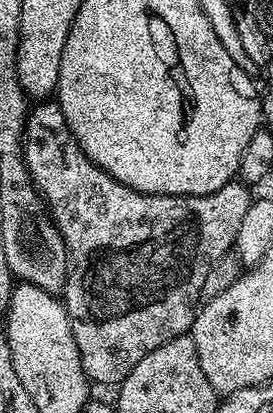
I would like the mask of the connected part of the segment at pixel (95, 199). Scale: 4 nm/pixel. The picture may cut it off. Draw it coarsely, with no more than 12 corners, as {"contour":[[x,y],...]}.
{"contour":[[57,102],[21,153],[71,252],[86,380],[192,328],[251,202],[148,195],[85,156]]}

